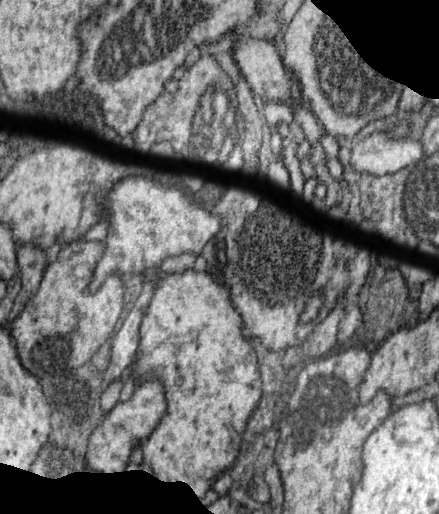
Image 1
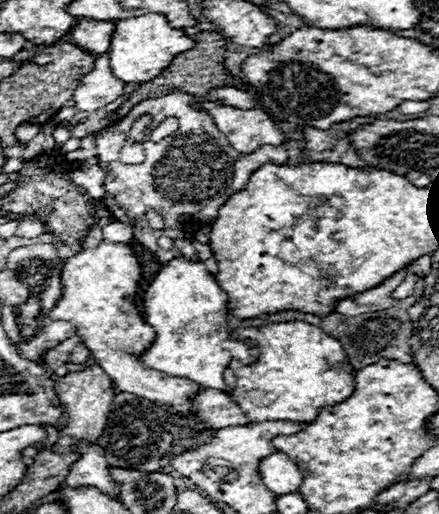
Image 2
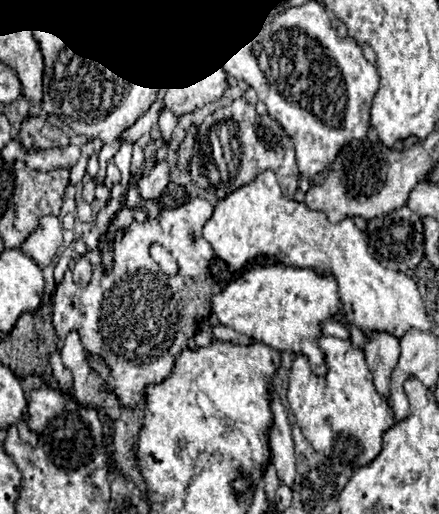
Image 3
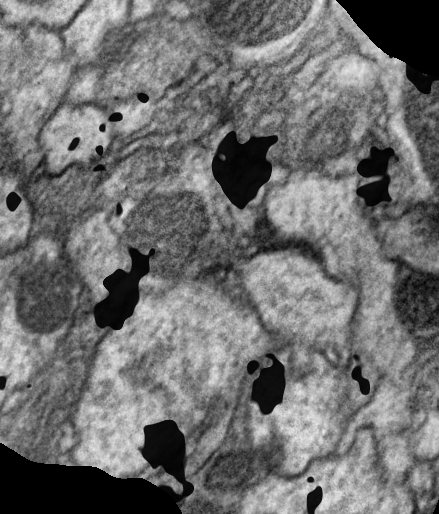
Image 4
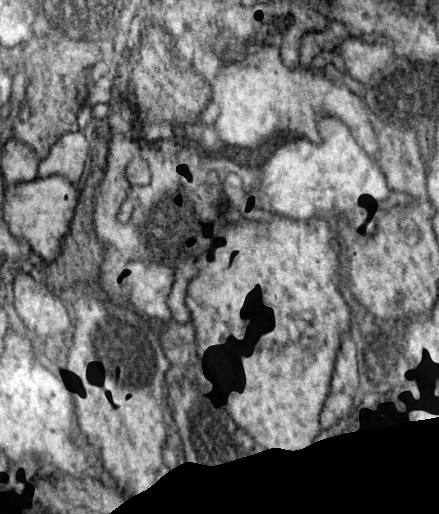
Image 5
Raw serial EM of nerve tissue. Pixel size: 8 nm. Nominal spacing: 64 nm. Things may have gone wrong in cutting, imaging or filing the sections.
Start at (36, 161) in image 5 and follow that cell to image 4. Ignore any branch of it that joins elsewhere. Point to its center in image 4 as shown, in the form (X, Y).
(84, 86)

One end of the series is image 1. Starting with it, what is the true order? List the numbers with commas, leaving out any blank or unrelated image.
1, 3, 4, 2, 5

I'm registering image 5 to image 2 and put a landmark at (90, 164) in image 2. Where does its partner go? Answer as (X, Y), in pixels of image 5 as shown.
(138, 130)

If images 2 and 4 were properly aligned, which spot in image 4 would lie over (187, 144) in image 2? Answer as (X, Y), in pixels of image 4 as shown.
(146, 215)

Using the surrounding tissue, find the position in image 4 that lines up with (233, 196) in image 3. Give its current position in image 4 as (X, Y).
(311, 181)

